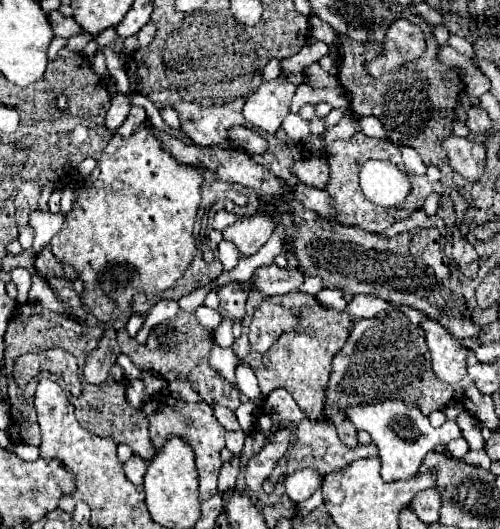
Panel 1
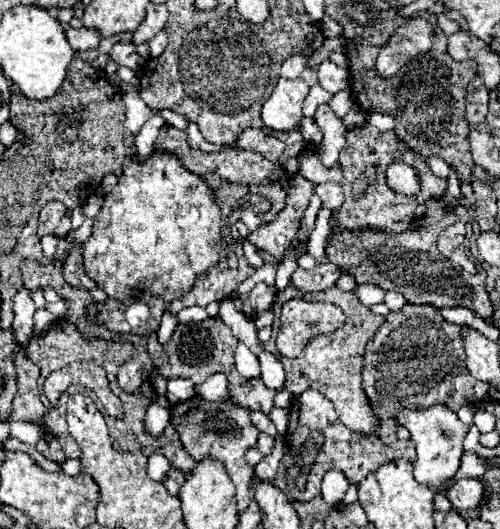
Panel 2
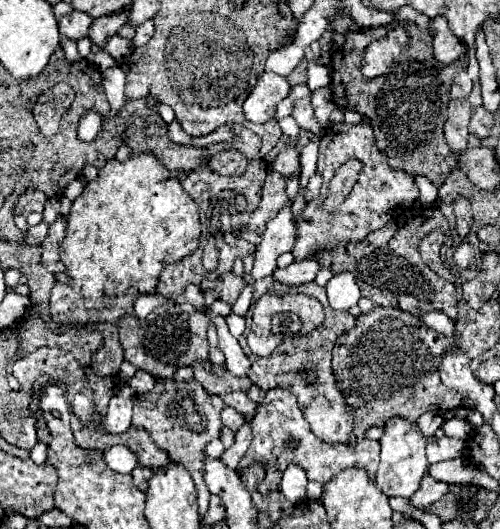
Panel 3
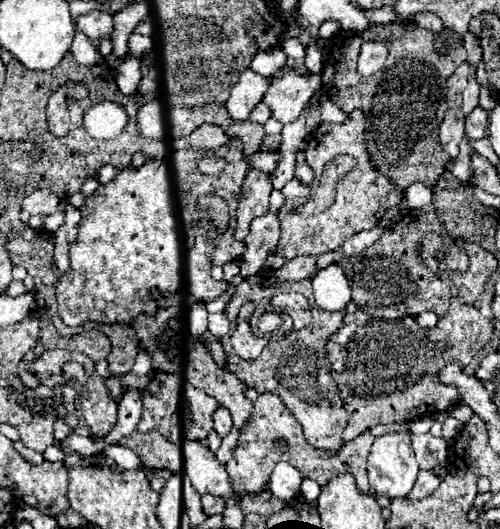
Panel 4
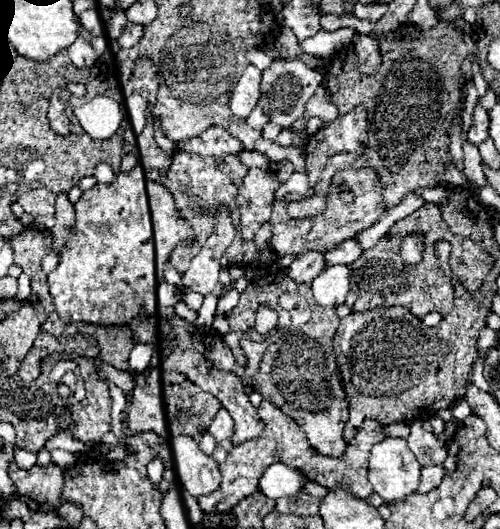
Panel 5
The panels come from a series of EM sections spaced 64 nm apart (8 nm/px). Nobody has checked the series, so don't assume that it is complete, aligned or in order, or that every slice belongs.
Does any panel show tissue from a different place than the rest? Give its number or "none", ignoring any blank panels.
none

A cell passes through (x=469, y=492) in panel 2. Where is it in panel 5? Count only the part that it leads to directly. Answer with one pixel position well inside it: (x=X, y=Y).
(x=432, y=475)

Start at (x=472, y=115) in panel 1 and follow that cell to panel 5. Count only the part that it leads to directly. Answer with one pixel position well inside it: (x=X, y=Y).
(x=479, y=132)

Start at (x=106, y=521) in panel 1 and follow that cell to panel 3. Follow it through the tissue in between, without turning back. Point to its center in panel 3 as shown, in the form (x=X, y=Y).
(x=107, y=504)

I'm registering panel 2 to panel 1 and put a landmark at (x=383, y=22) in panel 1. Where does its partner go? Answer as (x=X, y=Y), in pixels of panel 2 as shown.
(x=396, y=19)

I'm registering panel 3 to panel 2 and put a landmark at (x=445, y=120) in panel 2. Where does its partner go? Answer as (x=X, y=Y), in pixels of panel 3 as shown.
(x=427, y=125)

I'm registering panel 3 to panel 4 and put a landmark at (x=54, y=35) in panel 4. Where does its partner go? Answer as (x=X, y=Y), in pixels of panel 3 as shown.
(x=42, y=36)

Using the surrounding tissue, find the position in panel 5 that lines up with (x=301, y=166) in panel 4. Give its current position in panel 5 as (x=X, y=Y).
(x=302, y=168)

